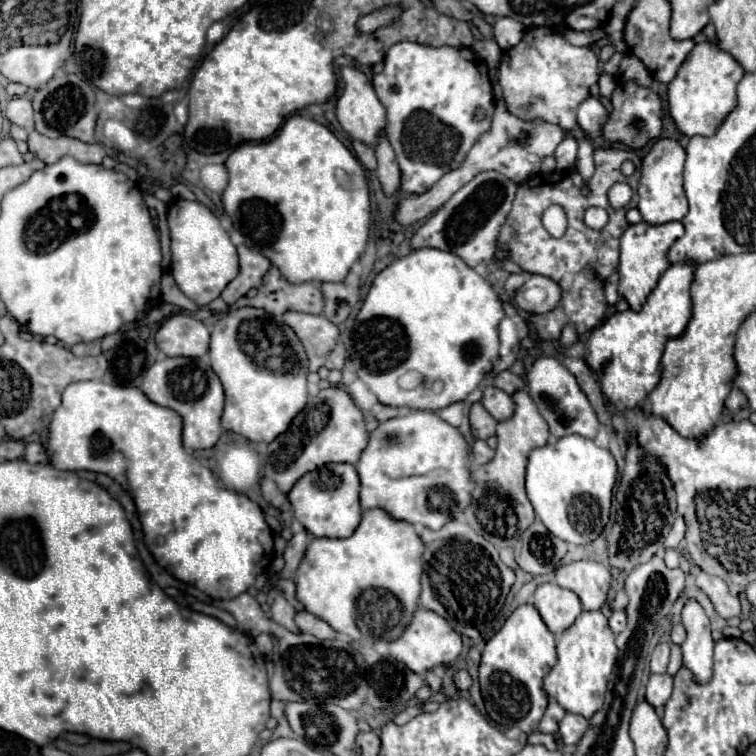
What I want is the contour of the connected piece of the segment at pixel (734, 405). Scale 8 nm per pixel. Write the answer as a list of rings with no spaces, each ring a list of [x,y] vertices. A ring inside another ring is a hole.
[[[732,388],[732,392],[728,394],[728,398],[726,398],[726,408],[730,410],[730,412],[738,412],[740,408],[744,408],[744,406],[748,406],[748,400],[746,400],[746,396],[744,396],[744,392],[740,390],[740,388]]]

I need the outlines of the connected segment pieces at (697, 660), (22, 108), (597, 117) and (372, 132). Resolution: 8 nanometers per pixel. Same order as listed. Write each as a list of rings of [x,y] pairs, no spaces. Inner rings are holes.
[[[690,600],[682,610],[682,624],[686,626],[686,640],[680,646],[682,666],[692,672],[696,684],[704,684],[712,676],[712,648],[714,640],[710,636],[710,620],[702,606]]]
[[[14,98],[14,100],[10,100],[8,108],[6,108],[6,118],[16,126],[32,130],[34,128],[34,110],[32,110],[30,98]]]
[[[588,98],[580,108],[578,108],[578,126],[582,128],[582,132],[596,140],[602,136],[602,128],[608,120],[608,112],[606,108],[600,104],[598,98]]]
[[[348,66],[342,68],[342,80],[344,80],[344,90],[336,102],[336,118],[338,118],[340,126],[350,134],[352,140],[370,144],[374,148],[374,144],[378,144],[378,136],[386,128],[386,108],[378,100],[376,92],[372,88],[372,82],[360,70],[348,68]]]

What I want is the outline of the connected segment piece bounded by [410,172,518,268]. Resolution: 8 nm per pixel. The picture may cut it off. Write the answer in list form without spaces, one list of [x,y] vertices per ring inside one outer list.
[[[480,172],[418,228],[418,232],[410,238],[410,246],[414,250],[438,248],[452,252],[460,256],[470,268],[476,268],[480,264],[490,264],[496,252],[498,232],[512,208],[516,190],[518,184],[514,184],[500,172]]]

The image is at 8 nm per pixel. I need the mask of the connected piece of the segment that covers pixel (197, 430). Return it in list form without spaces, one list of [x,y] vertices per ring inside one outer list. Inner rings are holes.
[[[164,358],[154,362],[142,382],[142,392],[158,406],[166,406],[176,410],[184,420],[182,440],[186,448],[206,450],[212,448],[220,434],[220,416],[224,408],[224,388],[210,368],[210,358]]]

